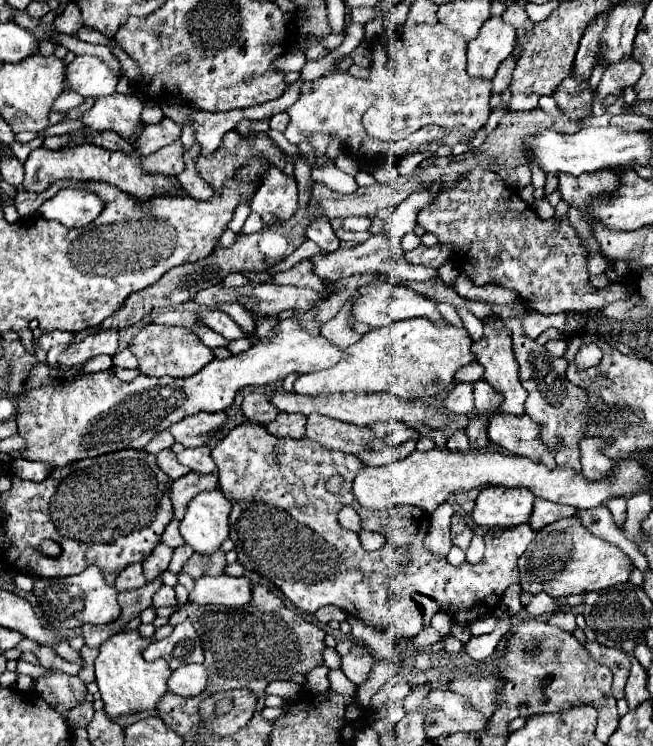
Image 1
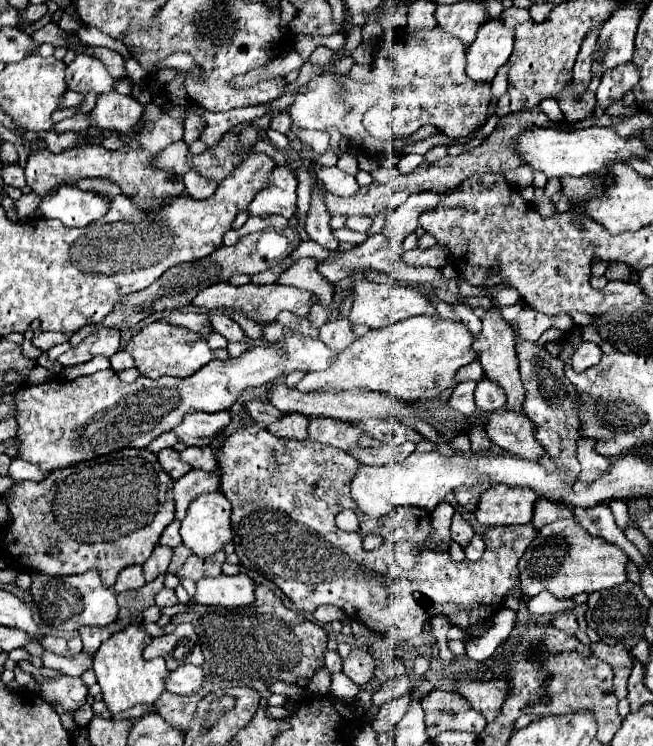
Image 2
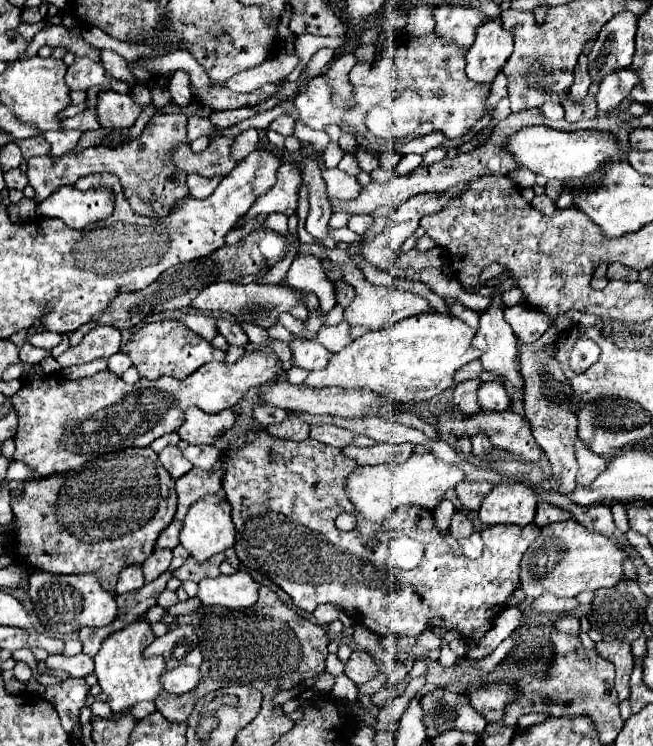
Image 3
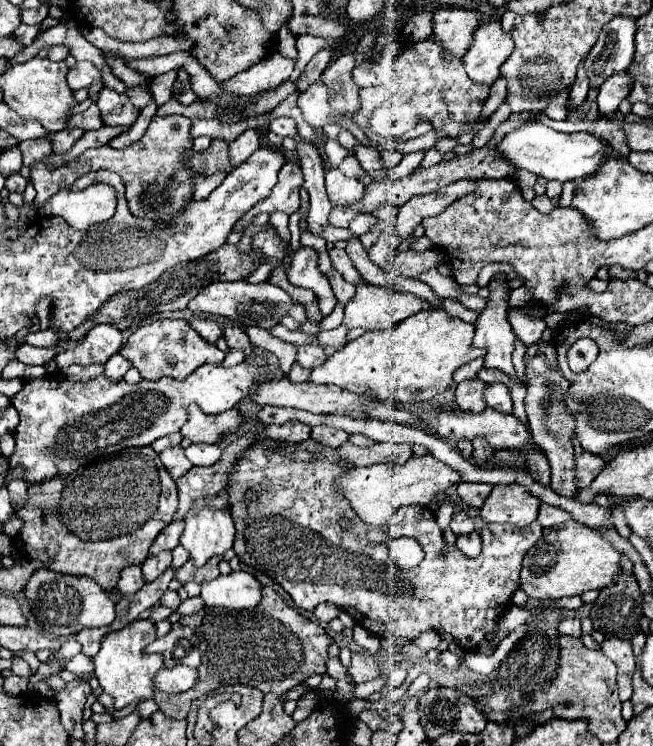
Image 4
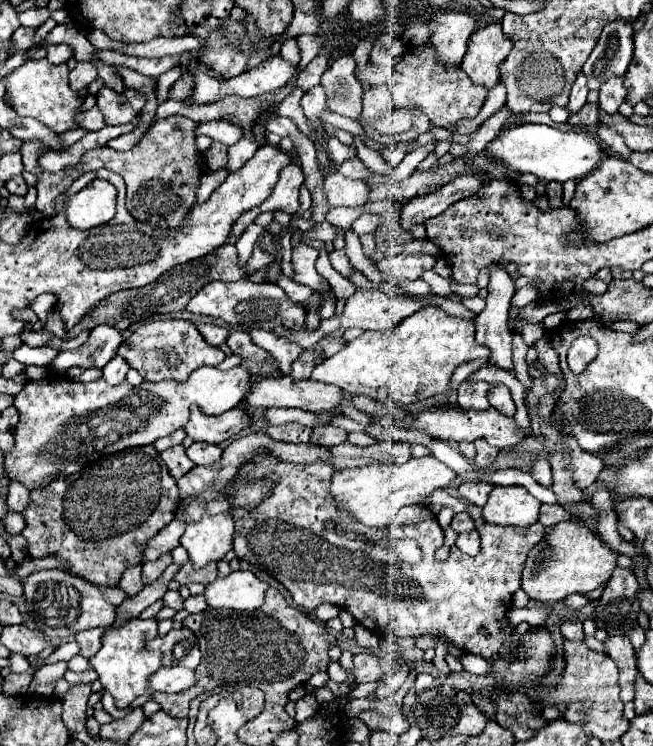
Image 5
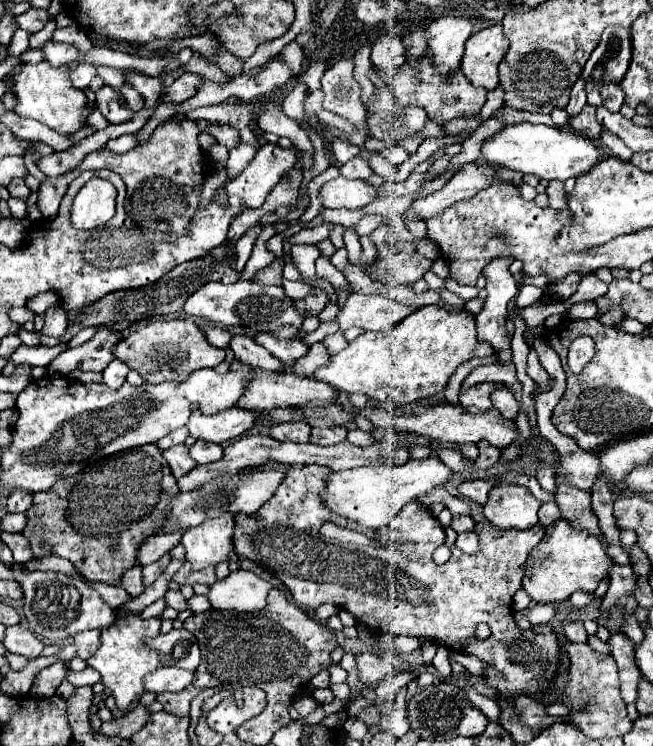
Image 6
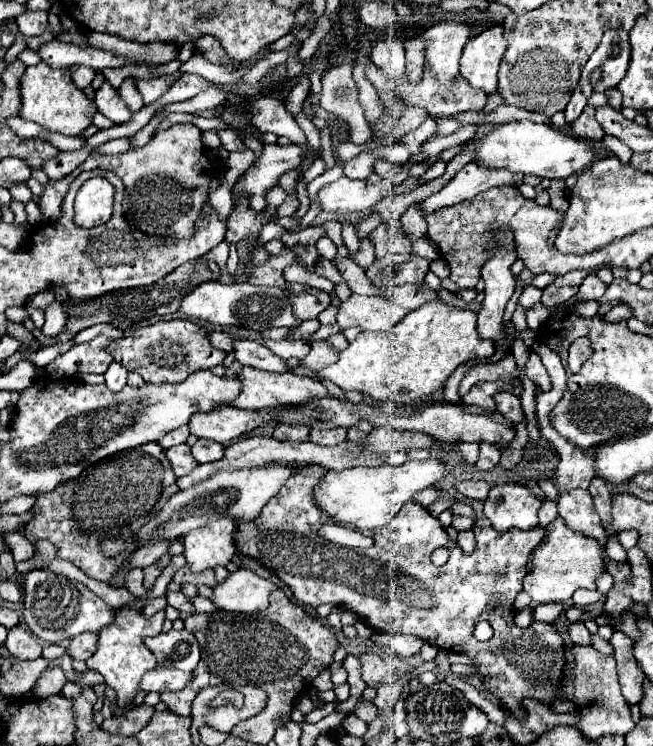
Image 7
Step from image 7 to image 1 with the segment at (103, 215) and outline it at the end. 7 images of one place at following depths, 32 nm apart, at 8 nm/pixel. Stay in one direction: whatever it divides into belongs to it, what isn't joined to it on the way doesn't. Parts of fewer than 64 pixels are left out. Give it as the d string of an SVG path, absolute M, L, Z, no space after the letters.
M62 188L54 198L46 200L38 208L38 216L48 220L60 220L68 228L80 228L96 220L105 208L105 202L80 188Z

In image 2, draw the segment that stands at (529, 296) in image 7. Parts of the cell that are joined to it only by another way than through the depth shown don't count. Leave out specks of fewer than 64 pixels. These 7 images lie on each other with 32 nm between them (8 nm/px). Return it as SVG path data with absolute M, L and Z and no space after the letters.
M490 288L490 294L488 294L488 296L490 296L492 302L496 302L496 304L500 304L500 306L512 306L512 304L516 304L516 302L522 300L520 292L514 290L514 288L504 288L504 290Z

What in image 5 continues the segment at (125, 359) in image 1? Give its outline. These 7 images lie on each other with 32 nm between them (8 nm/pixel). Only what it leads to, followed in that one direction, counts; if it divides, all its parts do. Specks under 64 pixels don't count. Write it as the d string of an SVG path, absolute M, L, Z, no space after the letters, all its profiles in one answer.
M116 356L116 358L112 358L112 360L104 366L102 372L104 372L104 380L106 380L110 386L118 386L118 384L124 382L128 370L130 370L128 362L124 362L124 360L120 360L120 358Z

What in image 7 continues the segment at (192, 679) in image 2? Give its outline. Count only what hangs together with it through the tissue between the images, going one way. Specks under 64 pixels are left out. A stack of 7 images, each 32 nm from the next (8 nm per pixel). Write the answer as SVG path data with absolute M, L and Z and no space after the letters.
M154 668L146 672L140 682L144 692L164 692L164 690L182 690L192 680L190 672L180 672L176 668Z

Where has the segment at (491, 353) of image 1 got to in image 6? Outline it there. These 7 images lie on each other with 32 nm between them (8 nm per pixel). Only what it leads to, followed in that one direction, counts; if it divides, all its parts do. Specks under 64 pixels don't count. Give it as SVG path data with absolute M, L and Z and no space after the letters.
M496 256L494 260L490 260L486 264L486 268L482 270L484 278L486 278L486 300L484 300L484 308L482 312L476 316L476 330L478 330L478 340L484 340L484 342L490 342L494 352L498 354L498 360L500 362L510 362L512 358L512 352L510 352L510 338L508 338L508 332L506 332L506 308L508 308L508 302L510 298L516 294L518 286L516 286L516 280L514 276L510 274L508 266L512 264L514 258L510 256Z

